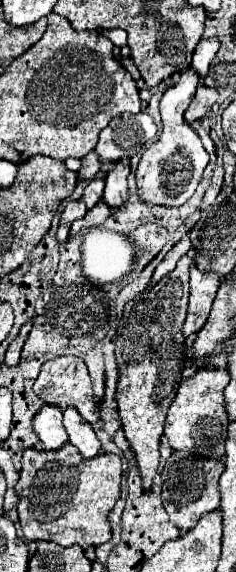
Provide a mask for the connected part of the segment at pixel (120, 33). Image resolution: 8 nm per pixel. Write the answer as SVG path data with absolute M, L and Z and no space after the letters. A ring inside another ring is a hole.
M114 28L114 30L104 30L104 36L108 36L110 40L112 40L112 44L114 46L126 46L126 42L128 42L128 34L126 34L126 30L122 30L122 28Z

